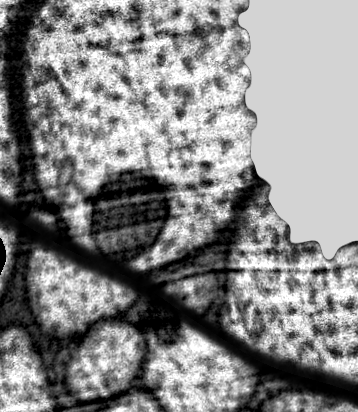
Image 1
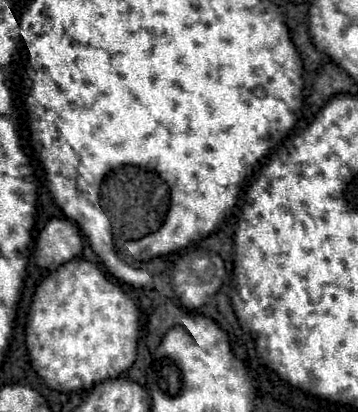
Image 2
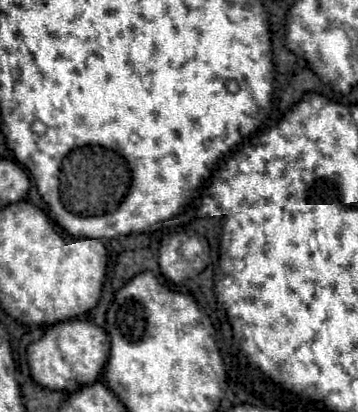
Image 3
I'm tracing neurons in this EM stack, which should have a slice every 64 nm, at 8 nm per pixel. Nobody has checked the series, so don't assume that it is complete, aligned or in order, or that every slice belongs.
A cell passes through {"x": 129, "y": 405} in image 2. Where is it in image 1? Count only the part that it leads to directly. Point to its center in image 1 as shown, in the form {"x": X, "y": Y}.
{"x": 108, "y": 361}

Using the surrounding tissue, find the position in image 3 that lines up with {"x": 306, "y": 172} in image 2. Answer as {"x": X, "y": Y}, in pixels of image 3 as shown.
{"x": 270, "y": 172}

